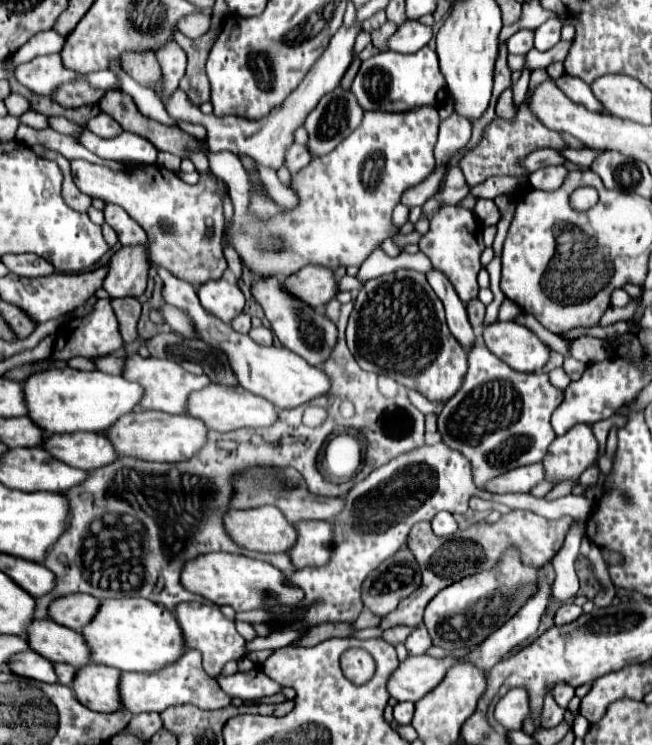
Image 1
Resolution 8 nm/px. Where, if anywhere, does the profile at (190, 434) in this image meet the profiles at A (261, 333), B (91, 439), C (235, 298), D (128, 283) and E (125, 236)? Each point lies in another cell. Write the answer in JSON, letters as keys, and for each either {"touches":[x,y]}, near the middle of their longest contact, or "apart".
{"A":"apart","B":{"touches":[111,443]},"C":"apart","D":"apart","E":"apart"}

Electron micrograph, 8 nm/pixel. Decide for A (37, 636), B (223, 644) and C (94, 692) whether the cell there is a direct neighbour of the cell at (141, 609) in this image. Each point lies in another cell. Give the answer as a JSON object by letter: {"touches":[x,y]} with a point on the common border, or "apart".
{"A":{"touches":[86,645]},"B":{"touches":[181,629]},"C":{"touches":[107,665]}}

